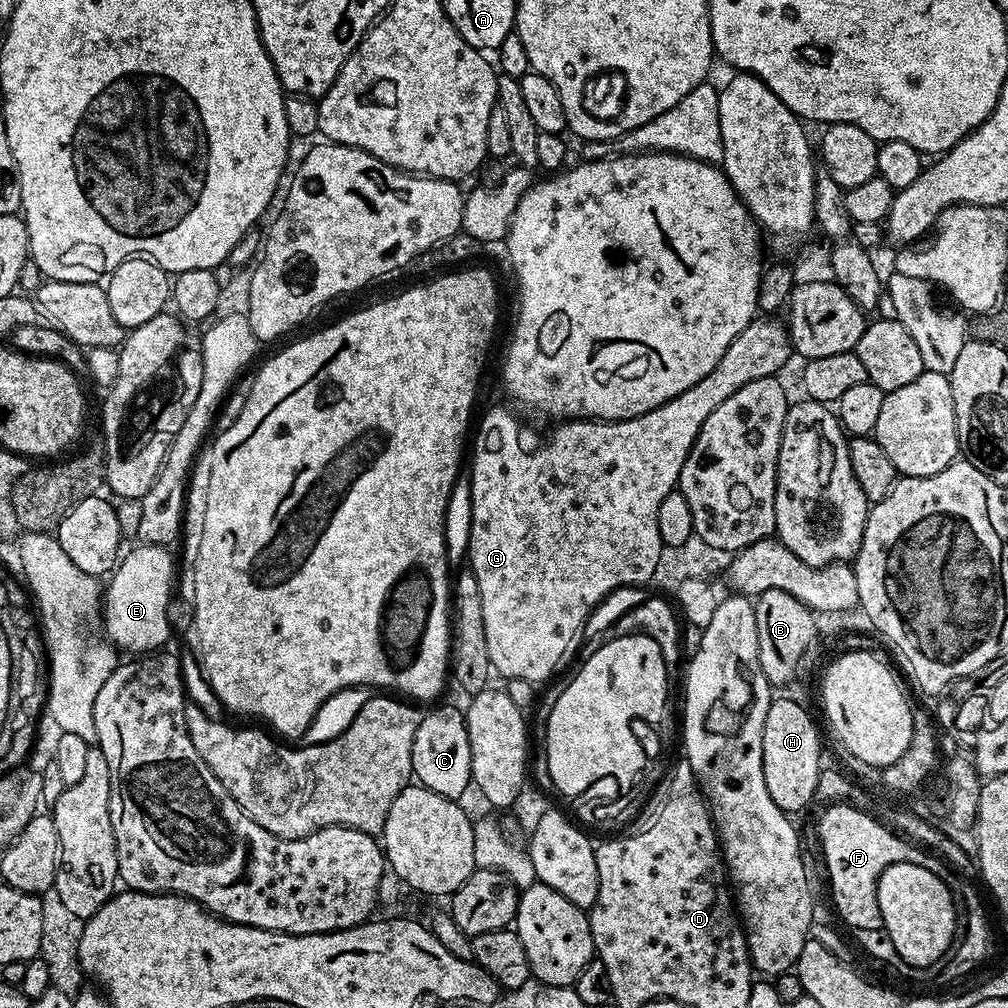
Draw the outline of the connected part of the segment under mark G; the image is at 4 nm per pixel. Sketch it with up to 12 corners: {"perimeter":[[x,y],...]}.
{"perimeter":[[753,318],[702,382],[472,452],[490,662],[539,685],[612,584],[647,585],[658,506],[710,414],[793,355]]}

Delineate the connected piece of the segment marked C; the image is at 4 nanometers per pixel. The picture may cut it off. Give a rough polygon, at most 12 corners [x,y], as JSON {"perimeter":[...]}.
{"perimeter":[[451,702],[424,712],[412,776],[459,801],[472,784],[470,738]]}

